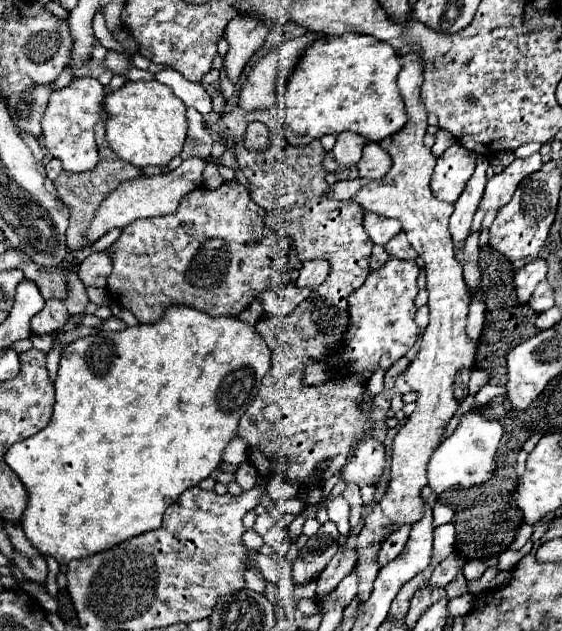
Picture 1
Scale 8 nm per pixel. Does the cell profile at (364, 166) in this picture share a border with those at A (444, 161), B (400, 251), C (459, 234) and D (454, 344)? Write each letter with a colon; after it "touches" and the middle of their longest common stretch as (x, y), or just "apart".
A: apart
B: apart
C: apart
D: touches (388, 169)

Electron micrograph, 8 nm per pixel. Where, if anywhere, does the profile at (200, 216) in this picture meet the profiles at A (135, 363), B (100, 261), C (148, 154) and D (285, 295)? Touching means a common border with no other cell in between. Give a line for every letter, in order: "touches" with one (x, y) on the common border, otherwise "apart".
A: touches (194, 308)
B: touches (111, 267)
C: apart
D: touches (272, 288)

